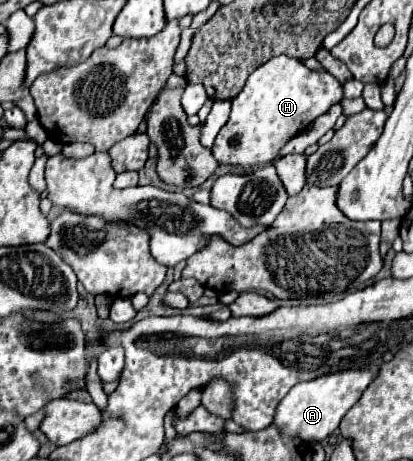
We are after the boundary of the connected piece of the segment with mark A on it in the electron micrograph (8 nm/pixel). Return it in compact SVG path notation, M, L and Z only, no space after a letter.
M349 368L341 372L333 372L309 382L301 382L289 390L289 394L281 400L275 414L275 424L281 432L289 436L297 436L301 440L325 440L341 422L341 418L359 402L365 388L371 384L373 372L369 368Z

